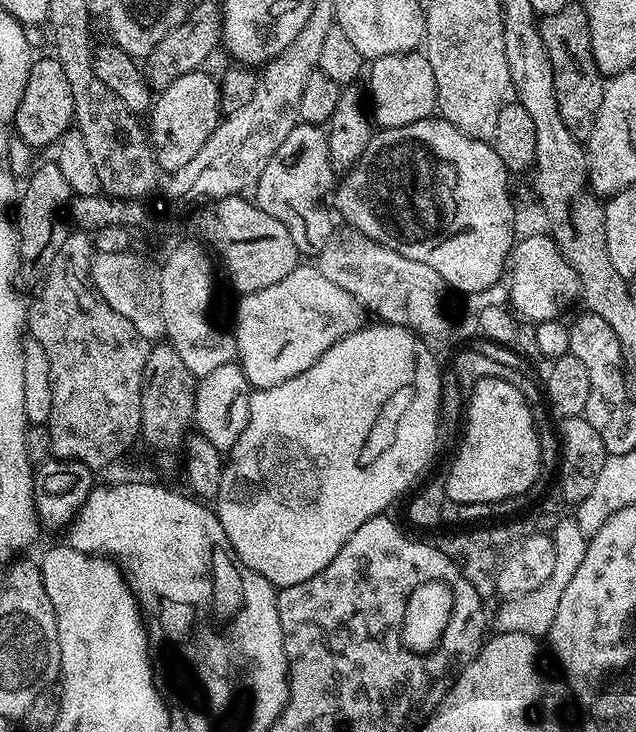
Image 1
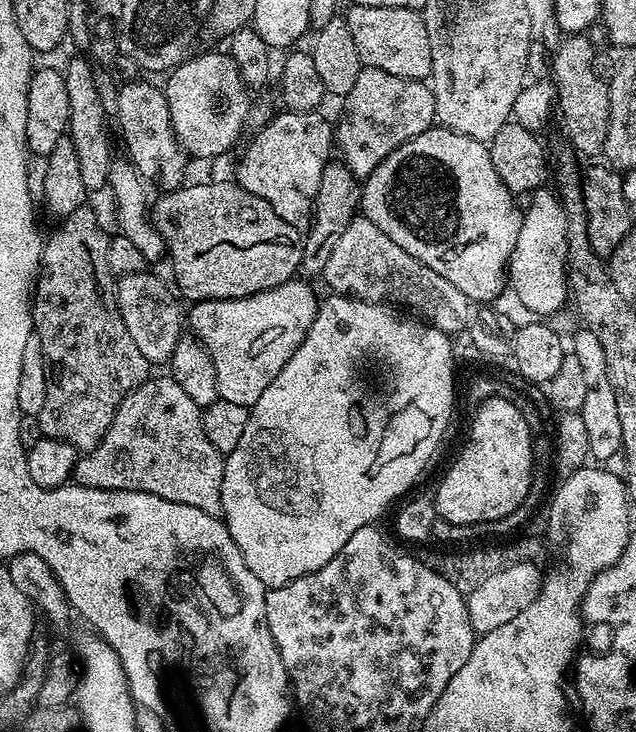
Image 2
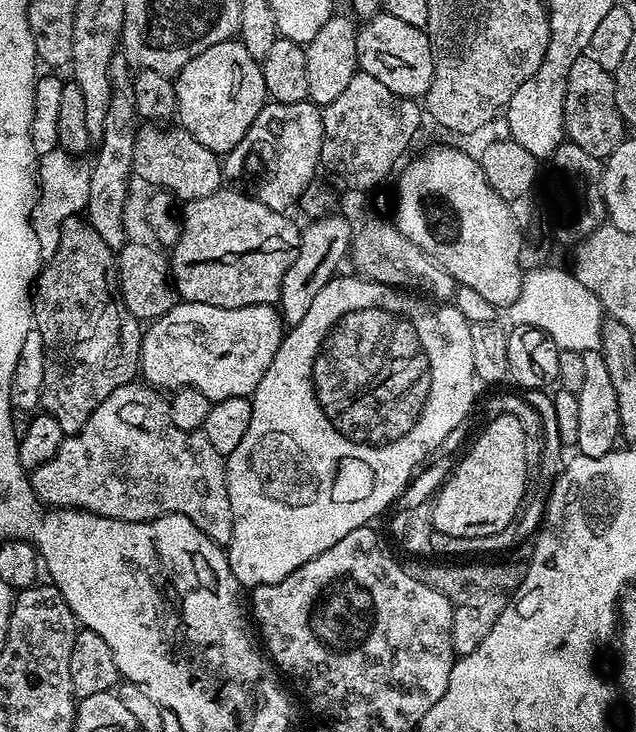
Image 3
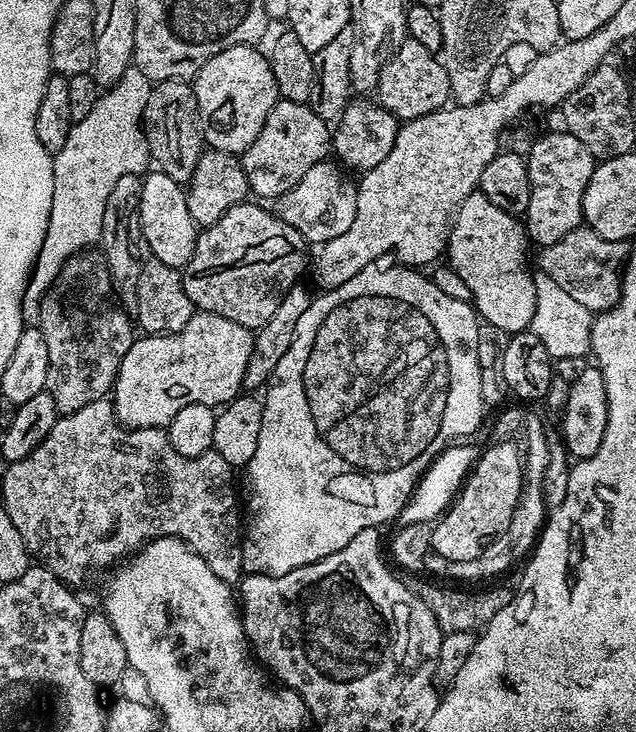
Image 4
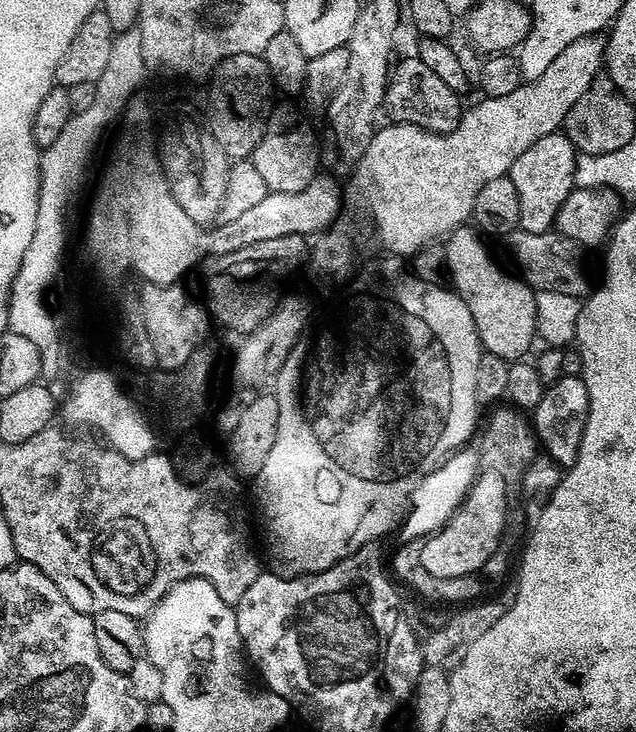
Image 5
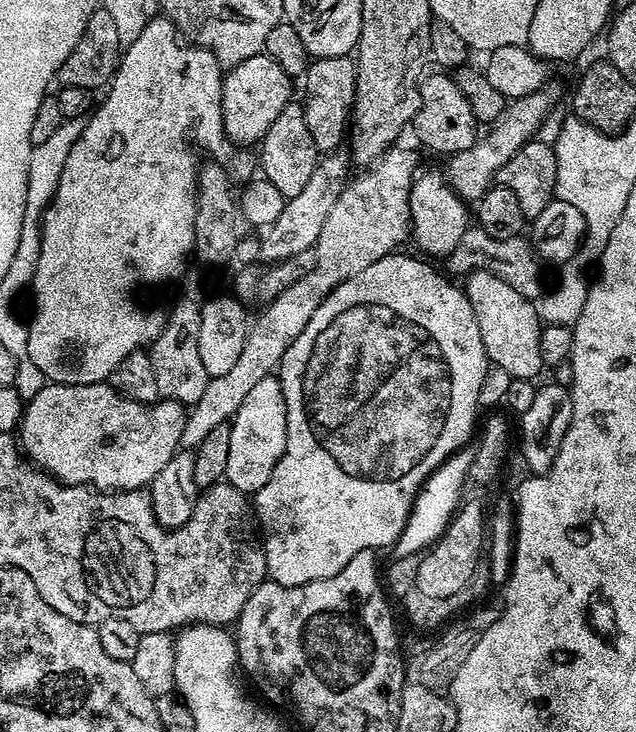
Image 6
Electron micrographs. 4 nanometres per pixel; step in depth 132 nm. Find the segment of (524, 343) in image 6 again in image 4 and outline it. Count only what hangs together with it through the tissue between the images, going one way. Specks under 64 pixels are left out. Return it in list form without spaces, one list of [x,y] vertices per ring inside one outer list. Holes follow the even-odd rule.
[[[479,190],[472,193],[461,202],[456,209],[456,214],[452,222],[452,227],[448,229],[448,246],[446,249],[446,260],[452,263],[452,268],[456,271],[458,279],[464,283],[464,288],[469,292],[471,303],[477,313],[487,323],[498,326],[498,330],[515,334],[531,329],[534,318],[534,306],[538,289],[532,285],[532,280],[528,277],[528,272],[524,269],[524,244],[526,245],[526,228],[520,224],[515,215],[490,202]]]

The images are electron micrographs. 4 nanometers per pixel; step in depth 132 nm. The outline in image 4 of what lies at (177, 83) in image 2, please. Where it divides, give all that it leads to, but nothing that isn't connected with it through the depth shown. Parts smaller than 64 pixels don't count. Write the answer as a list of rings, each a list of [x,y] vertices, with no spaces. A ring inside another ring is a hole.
[[[251,44],[230,46],[214,58],[210,58],[194,77],[196,105],[200,115],[200,131],[208,148],[223,152],[243,154],[254,138],[262,134],[270,110],[280,99],[280,91],[274,82],[271,59]]]

